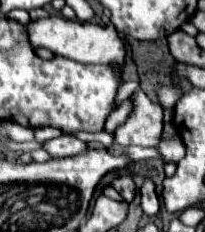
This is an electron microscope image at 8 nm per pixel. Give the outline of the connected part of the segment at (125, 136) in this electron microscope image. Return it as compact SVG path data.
M135 93L135 111L115 129L115 143L157 147L163 133L163 109L145 93Z

